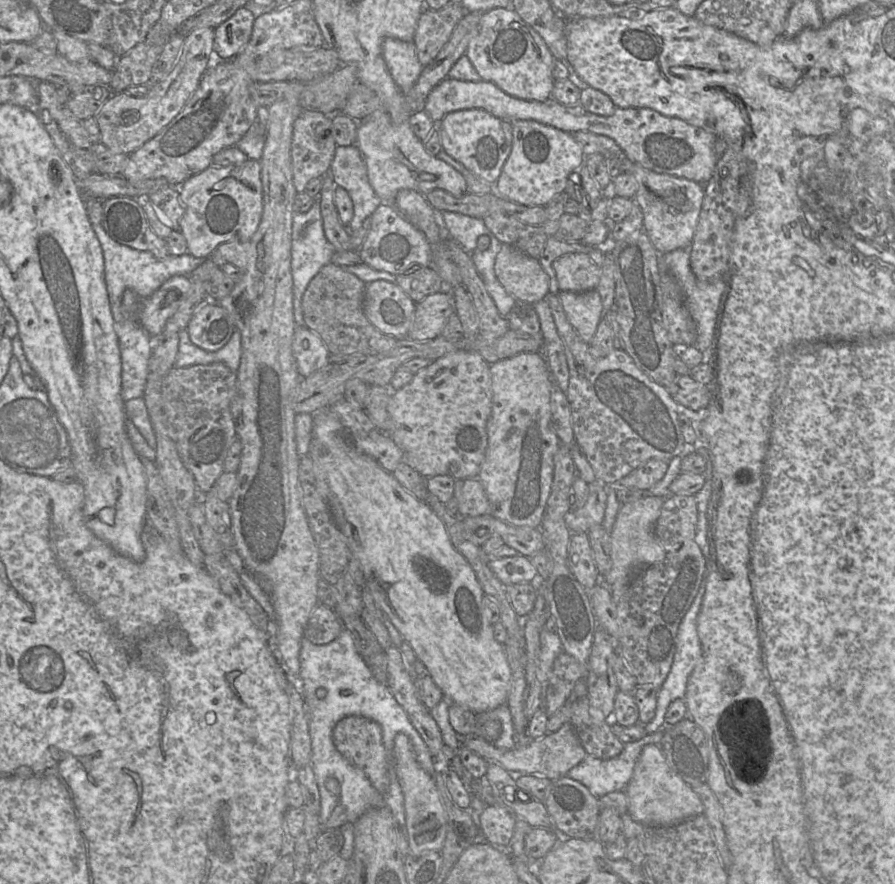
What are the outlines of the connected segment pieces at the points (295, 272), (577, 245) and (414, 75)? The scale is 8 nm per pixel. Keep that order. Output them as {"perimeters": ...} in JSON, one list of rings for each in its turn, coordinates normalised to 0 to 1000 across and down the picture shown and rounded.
{"perimeters":[[[[351,222],[351,231],[341,241],[327,241],[326,252],[326,278],[325,278],[325,309],[327,314],[328,353],[331,368],[337,367],[337,336],[350,316],[359,303],[370,295],[374,285],[372,277],[365,271],[358,238],[359,222]]],[[[613,267],[612,271],[610,274],[608,284],[606,286],[606,288],[602,292],[602,296],[604,299],[604,301],[607,302],[608,307],[611,309],[611,311],[615,314],[615,320],[613,320],[613,331],[623,331],[625,328],[625,324],[623,324],[623,319],[621,316],[621,310],[620,307],[618,304],[618,296],[626,290],[629,290],[631,287],[636,287],[636,286],[650,286],[650,285],[657,285],[659,283],[661,283],[663,281],[672,281],[674,283],[674,285],[676,285],[677,283],[677,277],[683,276],[684,274],[679,274],[677,276],[674,276],[672,279],[663,279],[663,278],[657,278],[651,276],[650,274],[631,274],[631,273],[627,273],[625,270],[622,270],[619,267]]],[[[436,42],[430,43],[427,49],[427,61],[444,97],[451,105],[456,104],[474,77],[467,67],[463,49]]]]}

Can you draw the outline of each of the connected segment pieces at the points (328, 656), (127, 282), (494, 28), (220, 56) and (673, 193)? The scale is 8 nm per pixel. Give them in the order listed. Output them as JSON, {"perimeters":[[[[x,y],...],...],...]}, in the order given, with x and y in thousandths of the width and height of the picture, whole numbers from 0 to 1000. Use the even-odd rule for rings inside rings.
{"perimeters":[[[[382,710],[382,713],[380,714],[377,722],[374,722],[369,727],[362,729],[362,730],[350,729],[346,725],[339,722],[336,735],[335,735],[335,759],[334,759],[333,766],[331,767],[328,774],[330,774],[331,779],[339,787],[339,791],[341,793],[342,801],[343,801],[345,831],[346,831],[346,836],[347,836],[346,865],[347,865],[347,868],[350,870],[350,873],[352,876],[352,879],[353,879],[353,882],[354,882],[354,886],[355,886],[355,890],[356,890],[356,896],[358,896],[358,919],[356,919],[358,930],[359,930],[359,933],[362,933],[365,930],[366,925],[369,924],[371,917],[375,913],[383,913],[384,914],[384,919],[388,922],[388,929],[387,929],[388,932],[382,934],[379,938],[380,941],[383,943],[383,947],[384,947],[384,955],[383,955],[383,958],[382,958],[382,960],[379,965],[379,968],[381,968],[383,972],[390,974],[390,973],[394,972],[394,969],[396,969],[396,942],[394,942],[394,934],[392,934],[392,933],[396,932],[411,916],[417,915],[417,914],[423,914],[423,913],[432,913],[437,916],[437,919],[438,919],[439,923],[441,924],[441,928],[444,929],[445,933],[453,934],[453,914],[451,914],[450,896],[449,896],[449,893],[448,893],[448,889],[447,889],[445,882],[442,881],[442,879],[439,877],[439,874],[437,872],[438,871],[438,864],[439,864],[438,863],[438,850],[439,850],[439,845],[440,845],[440,835],[441,835],[442,830],[450,829],[451,831],[457,833],[458,826],[464,826],[464,825],[459,820],[458,813],[457,813],[455,807],[442,794],[442,792],[440,791],[440,788],[437,785],[434,777],[429,774],[426,774],[418,766],[413,756],[410,753],[410,751],[408,750],[406,744],[400,739],[400,736],[398,734],[398,731],[397,731],[397,727],[396,727],[396,722],[388,712]],[[392,809],[406,810],[406,811],[412,812],[416,816],[420,817],[426,824],[428,844],[429,844],[431,851],[435,853],[436,860],[437,860],[436,885],[435,885],[435,891],[434,891],[432,900],[429,900],[429,899],[425,898],[418,891],[418,889],[415,887],[413,882],[410,880],[410,878],[407,876],[407,873],[404,871],[402,871],[401,869],[399,869],[398,867],[396,867],[394,864],[392,864],[388,859],[385,859],[384,855],[377,848],[377,846],[373,843],[371,829],[372,829],[372,825],[373,825],[374,820],[382,812],[384,812],[387,810],[392,810]]],[[[101,247],[99,250],[115,284],[117,320],[136,408],[135,448],[139,454],[160,450],[171,397],[171,381],[155,365],[158,344],[189,314],[198,311],[209,312],[230,292],[220,292],[209,285],[201,290],[189,287],[183,292],[175,292],[165,284],[155,284],[133,276],[117,262],[113,255],[105,253]]],[[[554,9],[537,15],[534,36],[525,46],[520,63],[540,92],[555,96],[570,109],[602,115],[616,111],[620,67],[607,43],[573,10]]],[[[270,8],[240,32],[241,68],[257,68],[270,58],[280,43],[285,21],[286,18],[278,9]]],[[[697,172],[683,174],[688,179],[697,195],[705,197],[712,206],[712,217],[707,225],[718,240],[718,260],[725,267],[728,276],[737,287],[751,285],[755,282],[765,281],[772,277],[777,260],[779,258],[781,243],[787,224],[787,209],[780,206],[747,197],[734,196],[716,187],[706,183]]]]}

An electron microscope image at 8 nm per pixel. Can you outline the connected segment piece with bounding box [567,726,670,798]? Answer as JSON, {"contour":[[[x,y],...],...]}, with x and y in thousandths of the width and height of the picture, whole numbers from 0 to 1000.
{"contour":[[[742,821],[734,828],[722,829],[713,838],[698,842],[694,853],[684,859],[672,860],[656,854],[649,863],[636,871],[634,879],[650,886],[667,903],[682,896],[696,895],[705,882],[718,845],[736,843],[746,824],[749,821]]]}

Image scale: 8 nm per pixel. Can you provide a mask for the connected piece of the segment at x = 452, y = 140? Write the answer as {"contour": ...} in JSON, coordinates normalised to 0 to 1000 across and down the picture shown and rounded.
{"contour":[[[539,123],[504,127],[491,138],[494,170],[515,184],[535,202],[552,208],[572,167],[572,140]]]}

